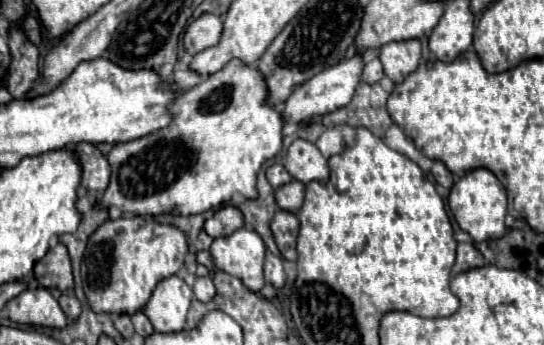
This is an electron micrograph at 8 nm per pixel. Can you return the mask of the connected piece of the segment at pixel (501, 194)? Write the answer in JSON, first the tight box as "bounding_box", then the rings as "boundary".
{"bounding_box":[449,169,507,243],"boundary":[[[475,169],[461,177],[449,195],[449,207],[459,227],[467,231],[473,241],[481,243],[487,239],[499,239],[505,235],[505,215],[507,215],[507,193],[499,179],[489,169]]]}

